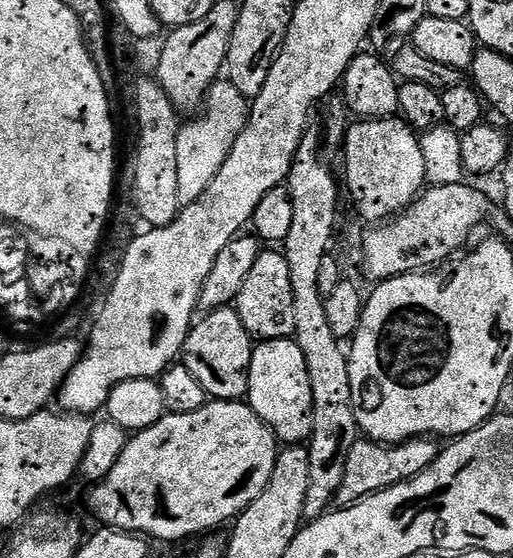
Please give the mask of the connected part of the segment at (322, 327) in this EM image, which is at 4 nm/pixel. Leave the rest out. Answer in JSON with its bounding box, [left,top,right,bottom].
[284,128,360,520]

